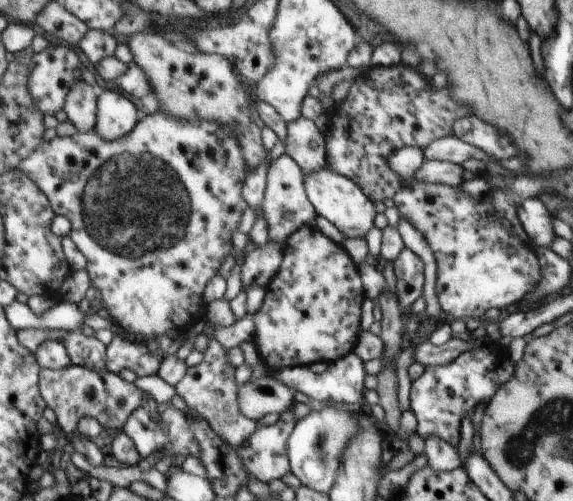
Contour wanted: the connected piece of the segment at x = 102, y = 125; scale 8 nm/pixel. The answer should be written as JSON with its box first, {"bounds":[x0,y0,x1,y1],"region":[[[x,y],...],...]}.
{"bounds":[97,89,139,141],"region":[[[104,89],[99,96],[97,127],[98,134],[106,140],[115,141],[130,134],[139,123],[136,104],[126,98],[122,91]]]}

